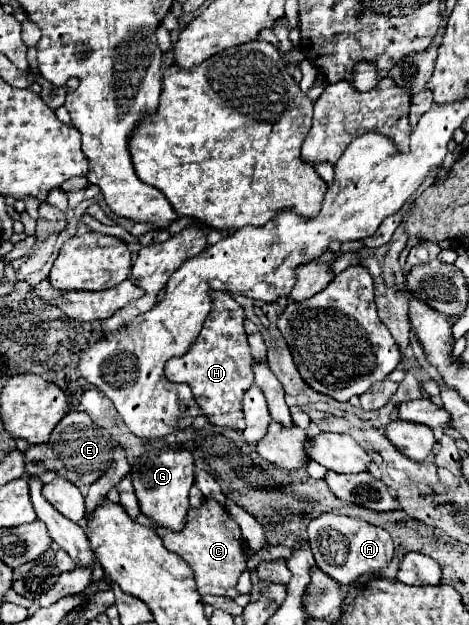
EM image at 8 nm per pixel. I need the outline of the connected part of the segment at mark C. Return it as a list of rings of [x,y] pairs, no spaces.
[[[208,499],[202,503],[202,507],[188,509],[186,523],[180,531],[156,527],[156,533],[162,537],[168,551],[180,555],[190,565],[200,595],[224,595],[238,583],[238,577],[244,571],[246,563],[246,545],[240,527],[220,503]]]

